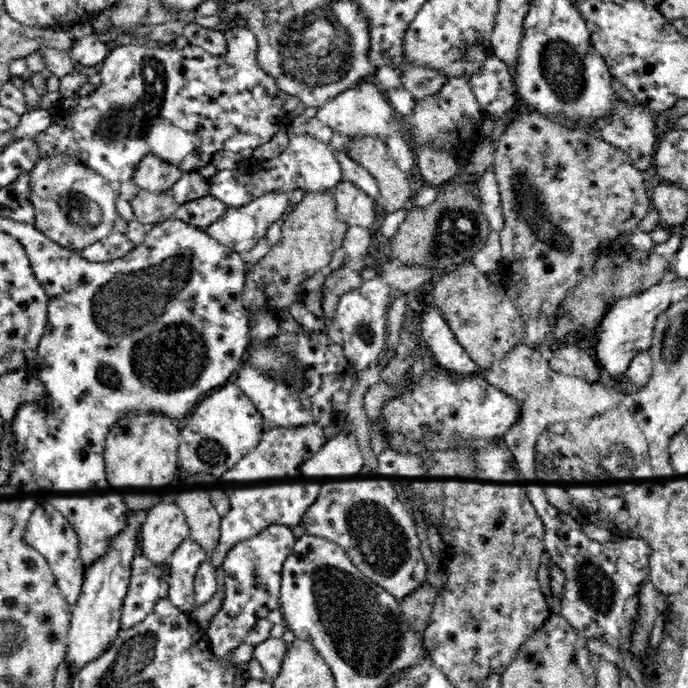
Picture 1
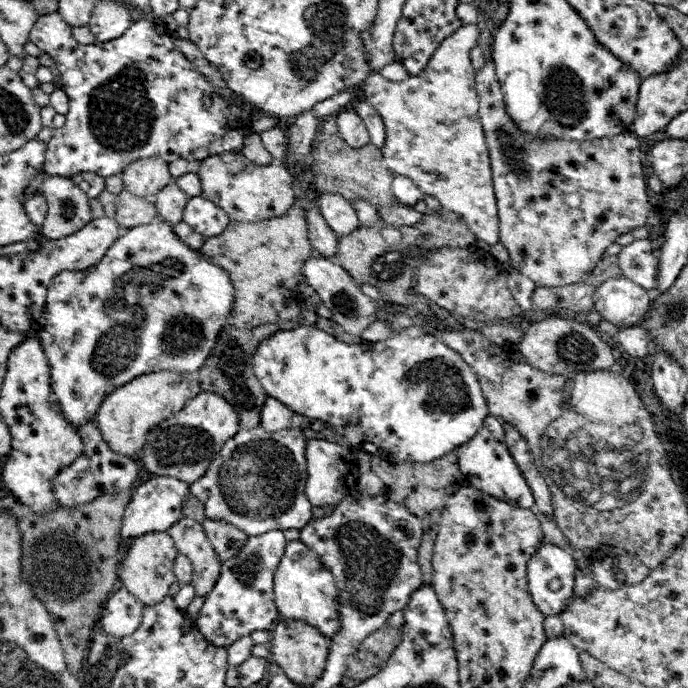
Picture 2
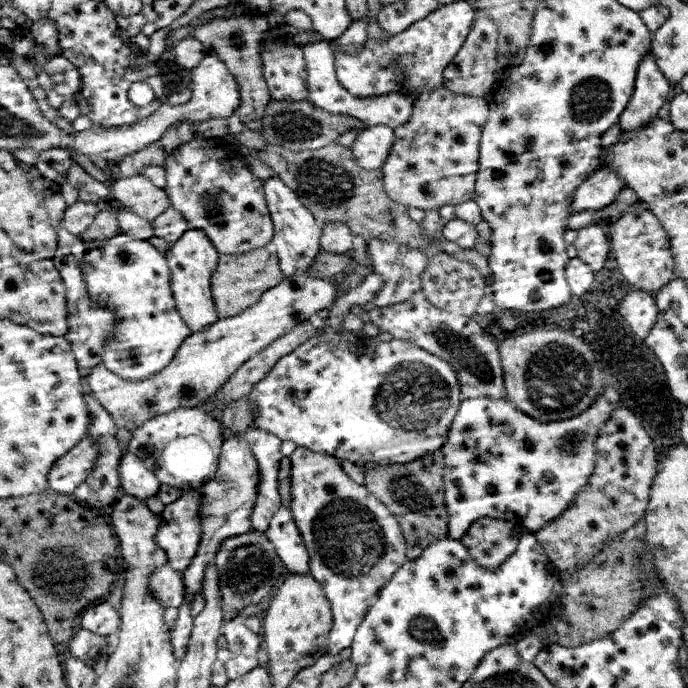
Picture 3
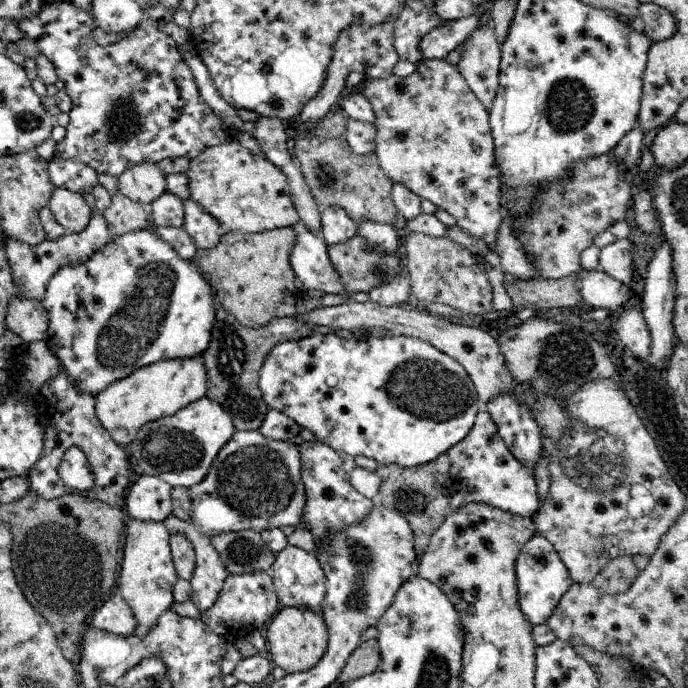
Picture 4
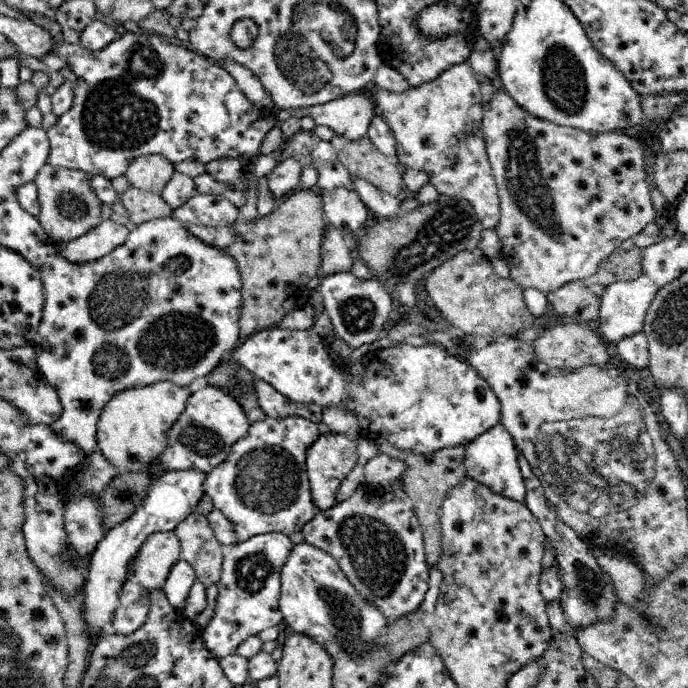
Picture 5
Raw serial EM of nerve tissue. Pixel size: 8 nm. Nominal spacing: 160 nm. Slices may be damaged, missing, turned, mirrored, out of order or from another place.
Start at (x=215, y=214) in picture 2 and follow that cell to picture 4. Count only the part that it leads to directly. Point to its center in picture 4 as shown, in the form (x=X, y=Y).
(x=205, y=230)

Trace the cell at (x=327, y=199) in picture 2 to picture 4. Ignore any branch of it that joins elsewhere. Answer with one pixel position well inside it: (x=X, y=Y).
(x=337, y=227)

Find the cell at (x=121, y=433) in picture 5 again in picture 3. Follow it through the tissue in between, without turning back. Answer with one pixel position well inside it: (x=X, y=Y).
(x=208, y=358)

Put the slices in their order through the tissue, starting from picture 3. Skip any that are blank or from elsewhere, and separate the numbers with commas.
3, 4, 2, 5, 1

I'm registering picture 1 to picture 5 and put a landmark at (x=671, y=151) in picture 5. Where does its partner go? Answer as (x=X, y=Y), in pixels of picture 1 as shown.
(x=671, y=155)

